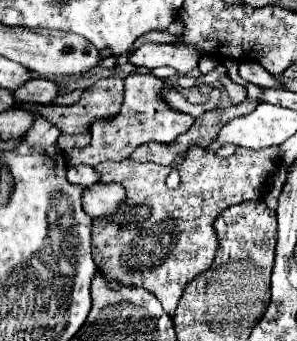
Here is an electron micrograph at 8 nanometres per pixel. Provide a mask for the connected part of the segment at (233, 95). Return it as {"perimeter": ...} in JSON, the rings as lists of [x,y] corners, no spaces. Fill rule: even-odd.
{"perimeter":[[[222,75],[218,81],[224,85],[233,105],[238,105],[246,99],[246,89],[242,85],[232,82],[228,75]]]}

